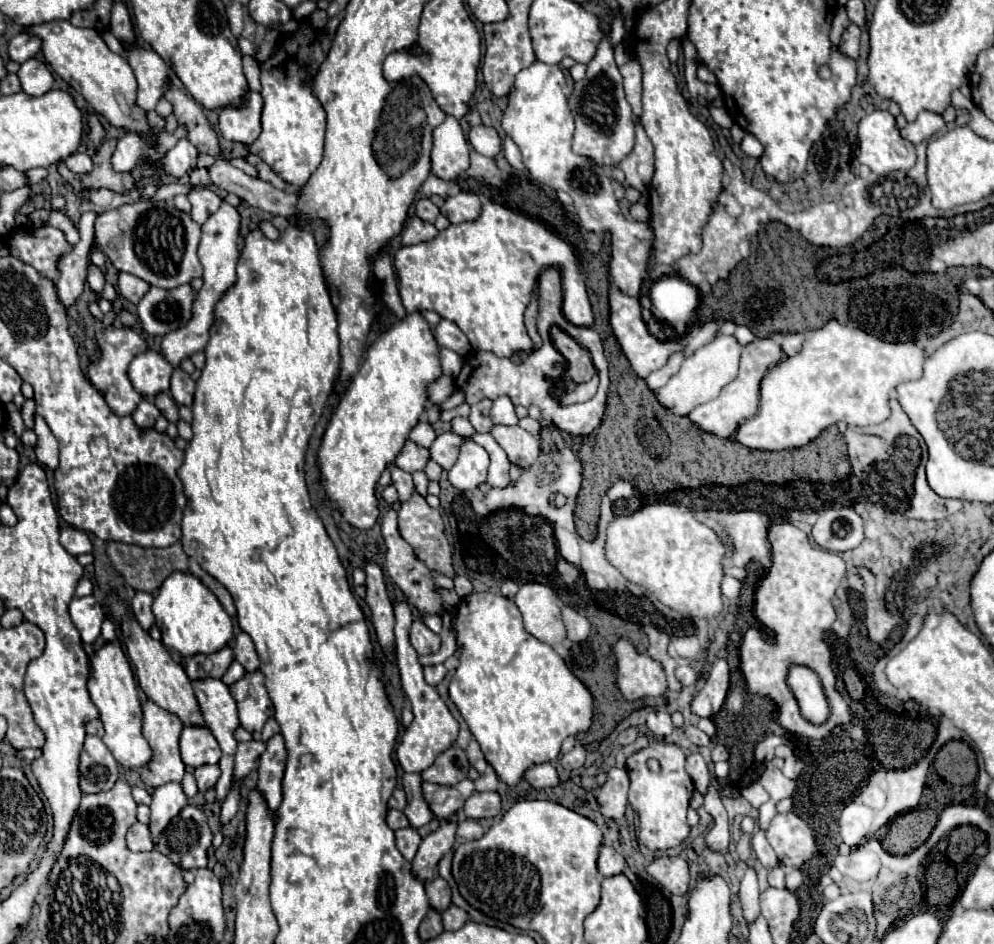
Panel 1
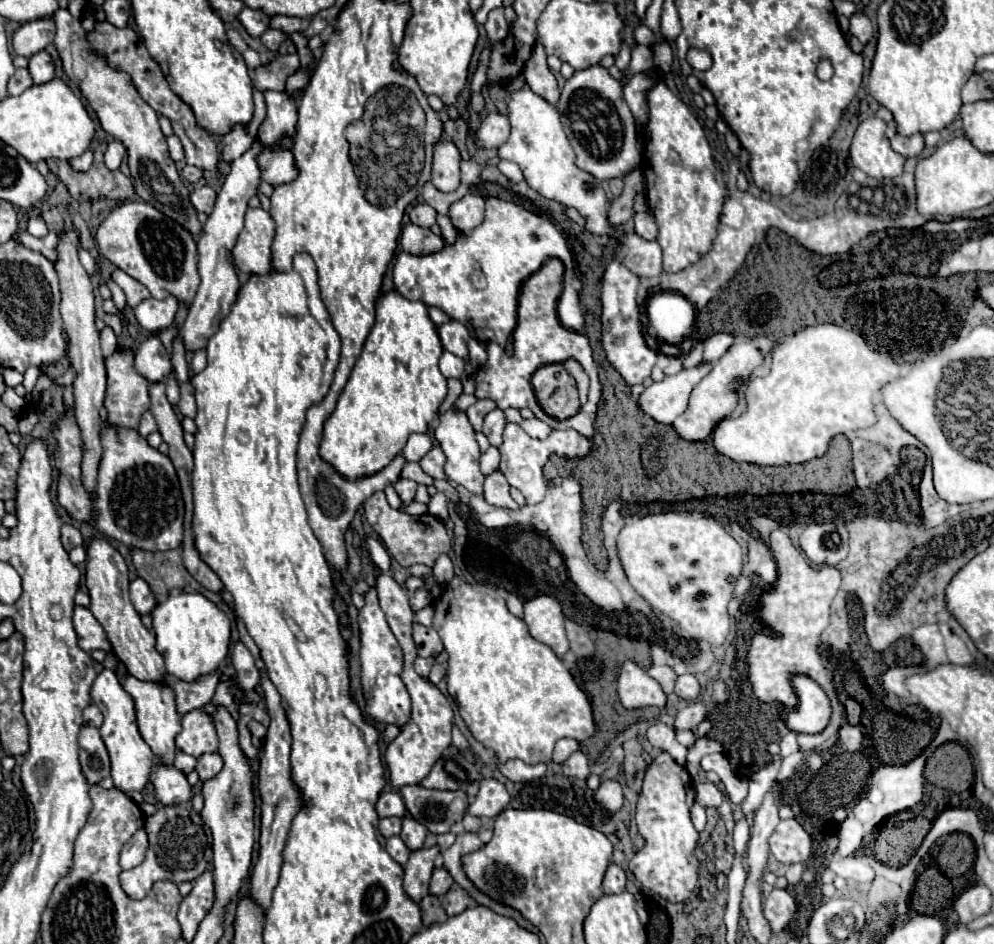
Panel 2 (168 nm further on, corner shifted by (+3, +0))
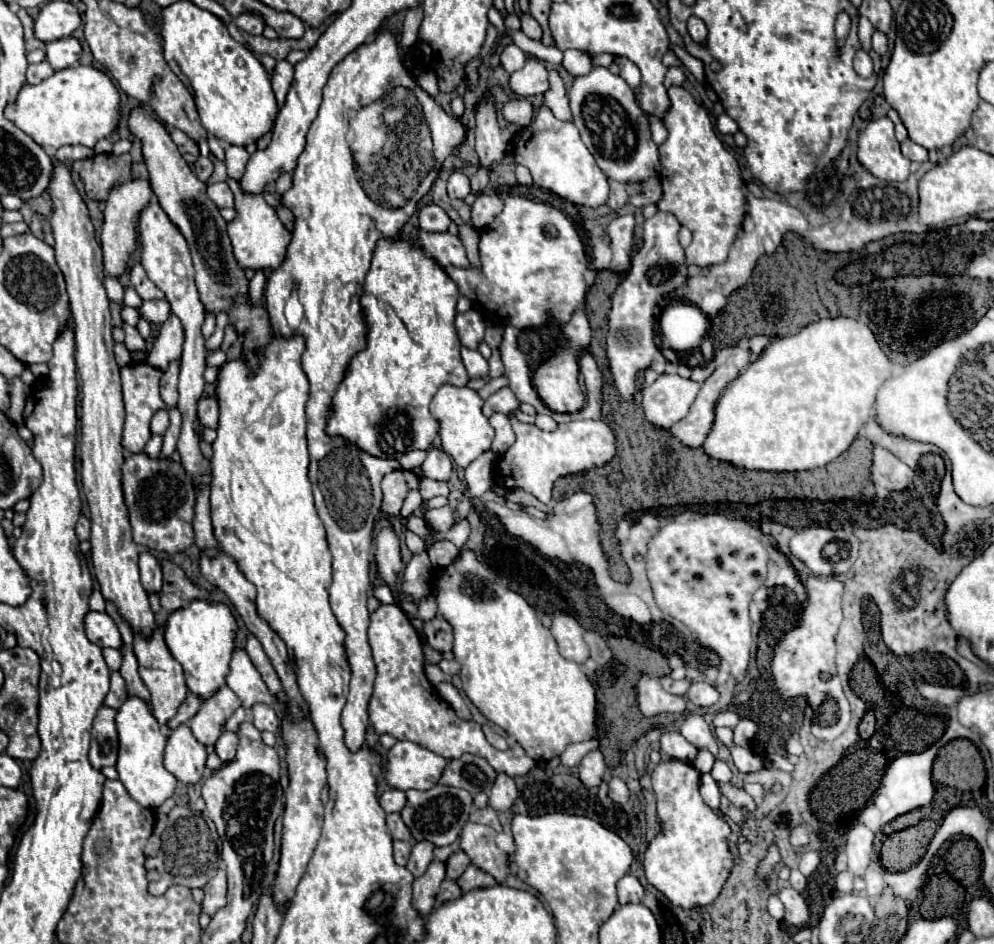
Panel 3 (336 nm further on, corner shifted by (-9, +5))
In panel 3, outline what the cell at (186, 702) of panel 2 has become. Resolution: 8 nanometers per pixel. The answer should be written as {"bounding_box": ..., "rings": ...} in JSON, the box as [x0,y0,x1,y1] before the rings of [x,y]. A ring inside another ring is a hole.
{"bounding_box":[168,692,202,728],"rings":[[[190,692],[190,694],[186,696],[186,700],[182,702],[182,706],[178,708],[178,714],[168,722],[168,728],[176,728],[176,726],[180,726],[180,724],[186,724],[186,722],[198,712],[200,706],[202,706],[202,698]]]}

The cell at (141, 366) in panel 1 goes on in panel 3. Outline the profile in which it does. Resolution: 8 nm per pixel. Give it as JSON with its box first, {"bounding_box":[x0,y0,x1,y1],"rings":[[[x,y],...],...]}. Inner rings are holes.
{"bounding_box":[146,314,184,370],"rings":[[[170,314],[170,318],[160,326],[160,332],[154,340],[154,346],[148,354],[146,364],[158,370],[166,370],[172,360],[180,360],[182,344],[184,344],[182,324],[174,314]]]}

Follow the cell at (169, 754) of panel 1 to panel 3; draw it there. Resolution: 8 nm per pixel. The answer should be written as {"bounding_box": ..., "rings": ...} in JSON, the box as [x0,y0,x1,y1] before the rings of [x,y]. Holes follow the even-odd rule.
{"bounding_box":[134,630,188,728],"rings":[[[154,630],[152,638],[146,640],[144,636],[134,636],[134,654],[138,658],[138,672],[142,682],[146,684],[148,692],[150,692],[150,708],[154,718],[160,722],[162,728],[166,728],[168,720],[174,718],[180,702],[184,702],[186,694],[188,694],[188,686],[184,682],[184,672],[182,666],[172,658],[168,646],[164,644],[164,636],[162,630]]]}

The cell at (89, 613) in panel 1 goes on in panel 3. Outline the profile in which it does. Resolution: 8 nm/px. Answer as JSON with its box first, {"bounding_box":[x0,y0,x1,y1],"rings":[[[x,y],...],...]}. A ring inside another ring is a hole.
{"bounding_box":[86,612,122,648],"rings":[[[88,612],[86,614],[86,636],[90,642],[98,644],[100,648],[110,646],[110,648],[120,648],[122,638],[118,632],[116,622],[106,614],[106,612]]]}

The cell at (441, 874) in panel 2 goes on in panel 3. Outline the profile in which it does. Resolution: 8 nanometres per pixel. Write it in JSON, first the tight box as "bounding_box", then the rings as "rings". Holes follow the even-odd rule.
{"bounding_box":[446,850,470,880],"rings":[[[460,850],[460,852],[454,852],[448,860],[446,860],[446,878],[450,880],[458,880],[460,874],[464,874],[464,870],[468,868],[470,864],[470,858]]]}

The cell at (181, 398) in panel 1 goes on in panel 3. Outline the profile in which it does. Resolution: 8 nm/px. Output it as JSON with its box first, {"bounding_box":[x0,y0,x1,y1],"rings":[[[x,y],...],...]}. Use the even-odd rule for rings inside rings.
{"bounding_box":[198,396,218,428],"rings":[[[204,396],[198,400],[198,418],[204,426],[216,428],[216,424],[218,424],[218,402],[216,402],[216,398]]]}

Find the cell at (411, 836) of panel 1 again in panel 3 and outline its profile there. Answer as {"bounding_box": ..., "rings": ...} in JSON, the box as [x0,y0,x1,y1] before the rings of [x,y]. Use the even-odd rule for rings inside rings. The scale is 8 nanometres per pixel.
{"bounding_box":[394,840,412,866],"rings":[[[396,840],[394,842],[394,860],[400,866],[406,866],[408,858],[410,858],[410,850],[412,850],[412,842],[404,842],[404,840]]]}

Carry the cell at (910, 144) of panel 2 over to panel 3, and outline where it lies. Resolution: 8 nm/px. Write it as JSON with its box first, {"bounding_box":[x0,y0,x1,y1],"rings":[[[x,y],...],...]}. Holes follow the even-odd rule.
{"bounding_box":[902,138,928,162],"rings":[[[906,138],[906,140],[902,142],[902,154],[904,154],[906,158],[910,158],[912,162],[926,162],[926,160],[928,160],[928,150],[922,148],[922,146],[918,146],[918,144],[912,142],[910,138]]]}

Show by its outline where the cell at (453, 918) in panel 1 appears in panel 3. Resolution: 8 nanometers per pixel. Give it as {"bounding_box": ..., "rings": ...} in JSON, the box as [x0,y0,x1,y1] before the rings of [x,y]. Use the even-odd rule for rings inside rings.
{"bounding_box":[456,866,494,892],"rings":[[[468,866],[468,870],[456,880],[458,886],[462,888],[462,892],[470,892],[470,890],[478,890],[478,888],[488,888],[488,886],[494,886],[494,878],[486,872],[482,872],[480,868],[476,866]]]}

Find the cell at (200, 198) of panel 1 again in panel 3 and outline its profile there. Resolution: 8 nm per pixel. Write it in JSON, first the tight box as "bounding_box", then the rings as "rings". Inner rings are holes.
{"bounding_box":[208,182,234,208],"rings":[[[226,182],[208,184],[208,196],[218,208],[234,208],[234,196]]]}

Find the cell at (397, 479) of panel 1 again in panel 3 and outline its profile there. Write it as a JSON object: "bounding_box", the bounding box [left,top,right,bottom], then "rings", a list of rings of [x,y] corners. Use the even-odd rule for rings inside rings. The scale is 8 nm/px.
{"bounding_box":[420,478,450,500],"rings":[[[422,478],[420,480],[420,494],[422,498],[430,500],[434,496],[448,496],[450,494],[450,488],[446,482],[442,480],[432,480],[432,478]]]}

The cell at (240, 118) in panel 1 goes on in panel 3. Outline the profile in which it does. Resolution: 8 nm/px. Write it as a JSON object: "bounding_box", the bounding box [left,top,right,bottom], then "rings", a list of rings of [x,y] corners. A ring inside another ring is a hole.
{"bounding_box":[226,146,250,180],"rings":[[[226,146],[226,168],[228,168],[228,176],[232,176],[234,180],[240,180],[246,168],[250,154],[246,152],[244,146]]]}

